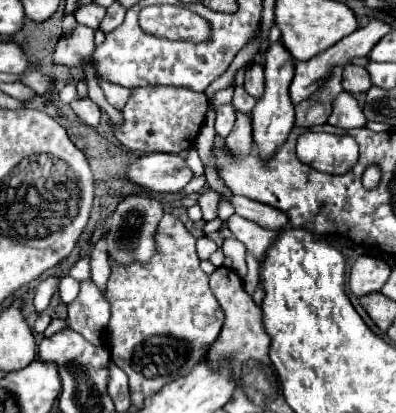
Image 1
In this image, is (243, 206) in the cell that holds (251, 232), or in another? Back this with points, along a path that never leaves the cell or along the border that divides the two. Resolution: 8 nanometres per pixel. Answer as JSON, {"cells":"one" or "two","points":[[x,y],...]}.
{"cells":"two","points":[[236,214],[249,219],[249,221],[254,221],[265,229],[281,232]]}

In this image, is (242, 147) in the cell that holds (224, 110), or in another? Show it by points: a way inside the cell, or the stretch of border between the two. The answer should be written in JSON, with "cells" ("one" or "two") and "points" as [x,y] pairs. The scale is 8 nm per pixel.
{"cells":"two","points":[[225,138],[228,137],[229,133],[231,133],[231,131],[233,130],[235,121],[237,120],[236,112]]}

